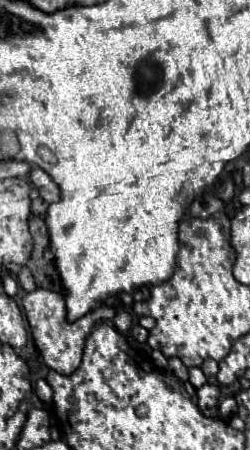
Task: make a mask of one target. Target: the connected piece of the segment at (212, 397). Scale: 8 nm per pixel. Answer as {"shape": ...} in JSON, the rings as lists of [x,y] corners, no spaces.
{"shape":[[[205,383],[203,387],[197,389],[197,397],[199,397],[199,409],[215,407],[219,403],[219,387]]]}

